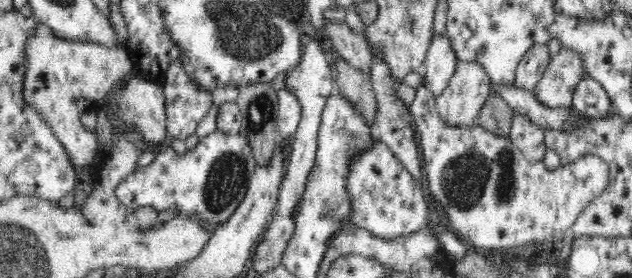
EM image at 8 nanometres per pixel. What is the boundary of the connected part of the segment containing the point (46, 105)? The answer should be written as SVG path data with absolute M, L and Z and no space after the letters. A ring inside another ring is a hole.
M41 25L36 35L29 41L29 61L26 72L25 96L34 106L42 110L57 138L68 148L68 155L76 165L93 165L92 159L98 150L96 133L89 133L82 124L82 116L87 106L108 96L119 84L131 74L133 63L123 47L117 44L107 47L98 43L81 43L75 41L62 41L53 37L53 31Z

